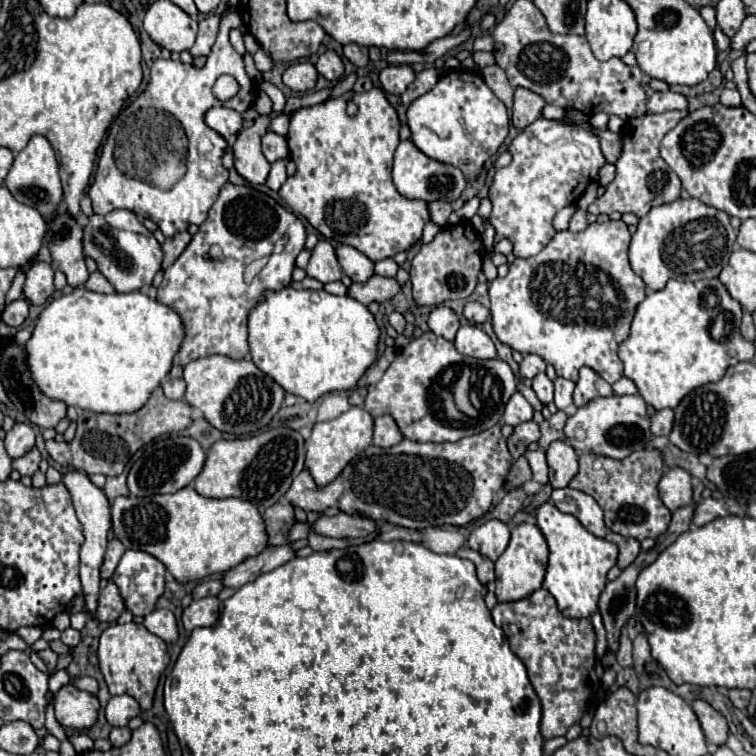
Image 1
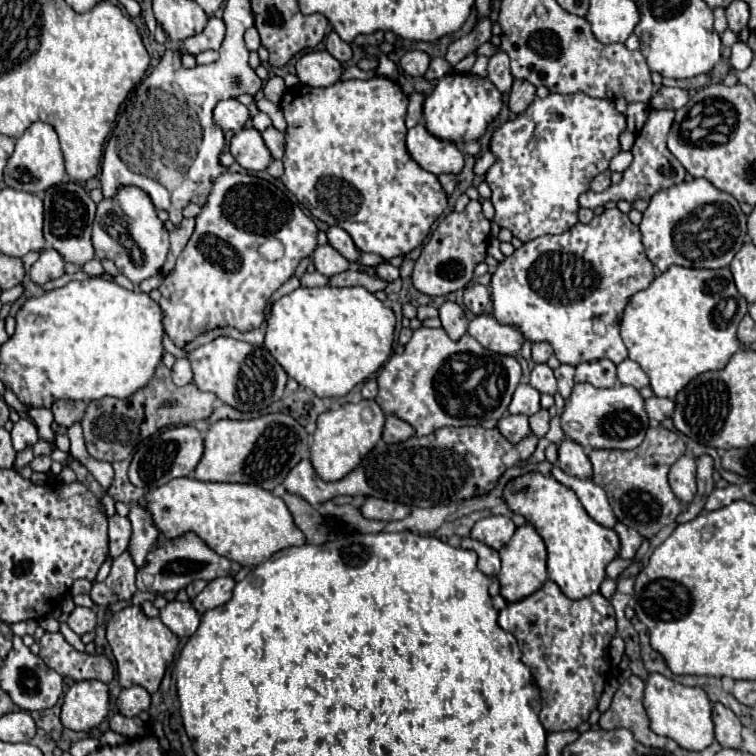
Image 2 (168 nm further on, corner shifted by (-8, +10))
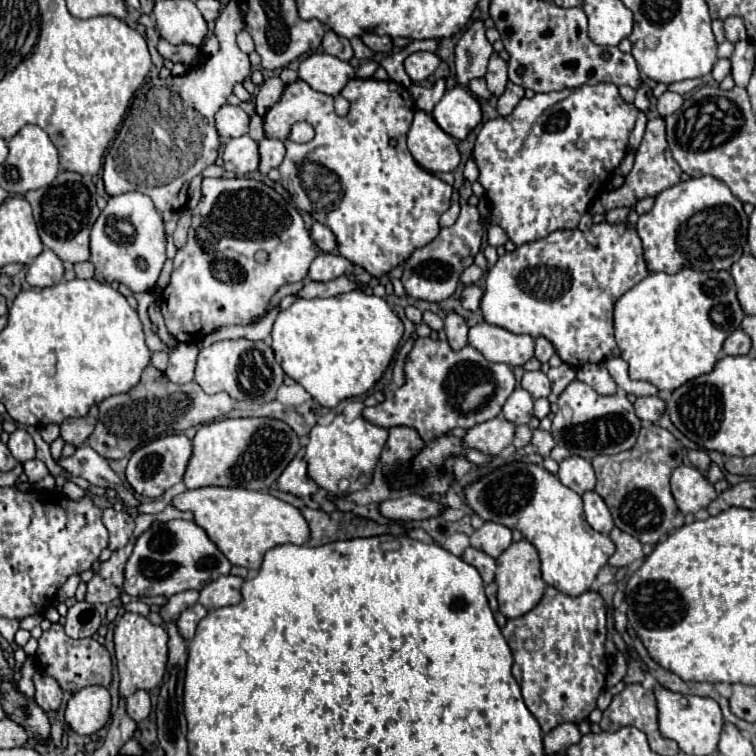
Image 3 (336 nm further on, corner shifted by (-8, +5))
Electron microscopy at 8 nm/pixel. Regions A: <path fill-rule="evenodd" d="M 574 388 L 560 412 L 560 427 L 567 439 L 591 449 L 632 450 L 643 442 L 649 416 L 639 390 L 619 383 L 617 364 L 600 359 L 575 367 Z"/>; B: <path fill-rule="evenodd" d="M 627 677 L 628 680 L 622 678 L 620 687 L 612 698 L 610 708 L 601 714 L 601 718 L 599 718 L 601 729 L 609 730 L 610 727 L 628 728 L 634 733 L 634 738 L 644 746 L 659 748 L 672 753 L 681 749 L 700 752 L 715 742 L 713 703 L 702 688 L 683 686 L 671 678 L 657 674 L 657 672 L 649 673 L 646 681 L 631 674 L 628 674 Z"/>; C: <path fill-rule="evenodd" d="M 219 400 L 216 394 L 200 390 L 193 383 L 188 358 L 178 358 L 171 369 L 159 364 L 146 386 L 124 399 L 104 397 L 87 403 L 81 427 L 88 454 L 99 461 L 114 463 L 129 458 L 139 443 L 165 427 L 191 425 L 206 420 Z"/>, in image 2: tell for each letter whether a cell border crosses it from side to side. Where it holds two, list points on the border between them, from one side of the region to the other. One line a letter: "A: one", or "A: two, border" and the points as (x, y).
A: two, border (575, 383), (577, 381), (587, 381), (597, 387), (611, 387), (618, 384)
B: two, border (645, 681), (642, 703), (649, 717), (649, 727), (655, 733), (669, 737), (679, 749)
C: two, border (171, 369), (171, 378), (177, 385), (192, 382)

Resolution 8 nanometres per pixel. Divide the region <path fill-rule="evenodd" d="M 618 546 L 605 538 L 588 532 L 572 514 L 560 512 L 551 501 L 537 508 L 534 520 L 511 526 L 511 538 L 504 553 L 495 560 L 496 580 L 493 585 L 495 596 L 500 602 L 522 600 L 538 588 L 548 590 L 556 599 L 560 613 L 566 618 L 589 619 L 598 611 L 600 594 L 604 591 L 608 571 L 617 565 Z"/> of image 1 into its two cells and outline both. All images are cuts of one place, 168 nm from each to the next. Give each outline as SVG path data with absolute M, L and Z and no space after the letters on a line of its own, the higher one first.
M551 501L537 508L533 520L544 534L549 548L548 567L542 587L556 599L560 613L566 618L589 619L598 611L608 571L617 565L618 546L588 532L572 514L560 512Z
M534 521L511 526L511 538L504 553L495 560L495 596L500 602L522 600L542 587L548 567L549 548L544 534Z

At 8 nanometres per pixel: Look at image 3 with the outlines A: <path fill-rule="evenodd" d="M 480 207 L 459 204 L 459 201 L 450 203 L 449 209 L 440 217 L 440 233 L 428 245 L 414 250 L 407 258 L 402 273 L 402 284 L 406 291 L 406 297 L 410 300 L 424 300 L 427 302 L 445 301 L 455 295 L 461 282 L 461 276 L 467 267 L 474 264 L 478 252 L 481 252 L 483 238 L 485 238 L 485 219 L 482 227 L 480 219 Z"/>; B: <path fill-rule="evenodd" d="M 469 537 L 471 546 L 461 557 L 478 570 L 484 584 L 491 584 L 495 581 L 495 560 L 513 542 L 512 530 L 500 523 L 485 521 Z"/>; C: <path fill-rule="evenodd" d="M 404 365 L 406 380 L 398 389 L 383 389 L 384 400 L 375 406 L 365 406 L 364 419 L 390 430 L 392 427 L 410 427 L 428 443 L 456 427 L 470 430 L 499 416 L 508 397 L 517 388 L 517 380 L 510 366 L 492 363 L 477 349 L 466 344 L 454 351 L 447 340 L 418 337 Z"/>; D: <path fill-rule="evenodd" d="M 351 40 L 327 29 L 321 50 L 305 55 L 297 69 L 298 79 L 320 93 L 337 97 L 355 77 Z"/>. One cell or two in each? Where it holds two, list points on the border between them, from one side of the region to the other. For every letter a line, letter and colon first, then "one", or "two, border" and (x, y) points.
A: two, border (461, 206), (459, 215), (454, 222), (449, 226), (441, 228)
B: two, border (470, 546), (479, 548), (495, 559)
C: one
D: two, border (321, 50), (336, 56), (351, 62)

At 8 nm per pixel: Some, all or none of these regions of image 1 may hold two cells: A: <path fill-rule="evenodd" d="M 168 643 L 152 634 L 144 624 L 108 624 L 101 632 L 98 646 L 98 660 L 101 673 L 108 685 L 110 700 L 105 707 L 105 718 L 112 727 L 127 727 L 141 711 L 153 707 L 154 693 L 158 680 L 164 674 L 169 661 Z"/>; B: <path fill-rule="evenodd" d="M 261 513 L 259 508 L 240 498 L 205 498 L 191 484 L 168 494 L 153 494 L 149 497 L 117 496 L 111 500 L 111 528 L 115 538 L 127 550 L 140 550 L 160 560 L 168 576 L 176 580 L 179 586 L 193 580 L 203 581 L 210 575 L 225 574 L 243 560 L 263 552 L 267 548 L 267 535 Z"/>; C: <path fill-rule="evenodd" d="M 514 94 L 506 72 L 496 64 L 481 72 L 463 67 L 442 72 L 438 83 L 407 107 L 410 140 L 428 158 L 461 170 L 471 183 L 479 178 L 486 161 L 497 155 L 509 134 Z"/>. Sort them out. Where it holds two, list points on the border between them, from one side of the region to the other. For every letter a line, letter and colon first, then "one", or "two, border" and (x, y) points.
A: two, border (111, 696), (127, 693), (141, 710)
B: one
C: two, border (480, 72), (483, 81), (489, 89), (509, 110)

